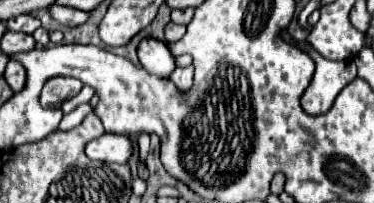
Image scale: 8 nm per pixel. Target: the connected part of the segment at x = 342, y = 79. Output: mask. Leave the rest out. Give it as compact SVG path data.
M287 29L281 31L281 37L285 41L295 43L297 47L301 47L303 51L307 51L315 61L317 61L317 71L315 77L311 81L311 85L307 87L307 91L301 97L301 107L309 113L309 115L321 115L325 111L331 109L333 99L339 95L339 91L357 77L357 67L355 61L341 60L332 61L321 57L319 53L315 53L305 41L294 39Z

